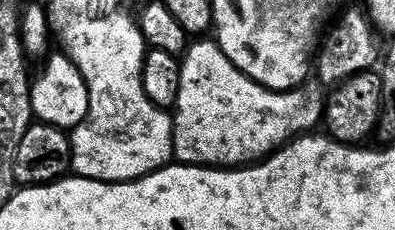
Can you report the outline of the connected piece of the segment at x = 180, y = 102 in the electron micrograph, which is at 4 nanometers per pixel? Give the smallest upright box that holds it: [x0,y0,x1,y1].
[172,40,326,168]

